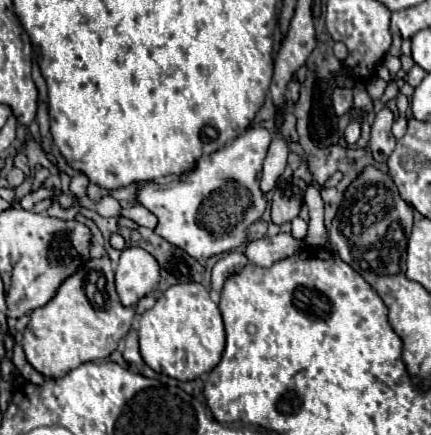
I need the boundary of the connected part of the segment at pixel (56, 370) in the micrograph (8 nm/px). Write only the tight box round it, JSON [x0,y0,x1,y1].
[22,257,134,377]

